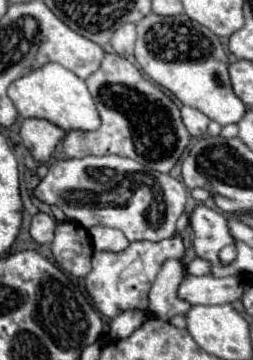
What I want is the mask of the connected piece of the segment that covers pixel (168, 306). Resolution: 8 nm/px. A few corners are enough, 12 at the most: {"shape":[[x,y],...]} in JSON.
{"shape":[[166,260],[150,288],[148,312],[160,320],[186,314],[176,296],[184,278],[180,260]]}

